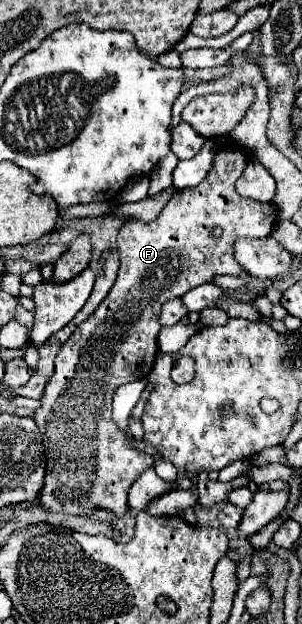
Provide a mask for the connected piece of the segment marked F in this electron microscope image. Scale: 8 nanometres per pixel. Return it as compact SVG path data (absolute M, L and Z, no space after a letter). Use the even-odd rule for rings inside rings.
M226 145L226 147L222 147L222 151L220 151L218 157L216 157L214 169L210 171L210 175L208 175L198 187L194 187L194 189L192 189L192 187L186 187L184 191L176 191L176 193L172 195L172 199L166 203L166 207L162 209L162 213L158 215L158 219L154 219L152 223L144 223L144 221L138 221L138 219L128 219L128 221L124 223L124 227L120 229L120 233L118 233L118 253L120 253L120 271L118 271L118 277L116 277L116 281L114 281L114 285L112 285L108 297L96 307L96 311L94 311L86 321L82 321L82 323L76 327L76 331L70 335L70 339L62 345L60 353L56 355L56 369L54 369L54 375L50 377L50 381L48 381L48 385L46 385L46 389L44 389L42 407L36 409L36 413L34 413L34 421L36 421L38 429L40 429L42 443L44 443L44 447L46 447L46 451L44 451L44 455L46 455L46 475L44 475L42 491L40 491L40 495L38 495L38 503L40 503L42 509L54 511L54 513L68 513L68 515L88 515L88 513L94 511L94 509L106 509L106 511L112 511L114 515L122 517L122 515L126 515L126 511L128 511L128 489L132 487L132 483L136 481L136 477L138 477L142 471L146 471L146 469L150 469L150 467L154 465L154 459L152 459L148 453L142 453L142 451L134 449L130 431L120 431L120 429L114 425L114 421L112 421L112 395L114 395L114 391L116 391L120 385L132 383L132 381L136 381L136 379L142 379L142 377L146 377L146 375L152 371L154 359L156 359L156 355L158 355L156 337L158 337L158 331L160 331L160 321L158 321L158 317L160 317L160 307L162 307L168 299L182 297L182 295L188 293L192 287L198 287L198 285L202 285L202 283L208 283L210 279L214 279L214 277L218 277L218 275L242 275L244 269L236 263L236 259L234 259L234 255L232 255L234 241L240 239L240 237L268 237L270 231L272 231L272 227L276 225L276 219L278 219L278 217L276 217L276 209L274 209L270 203L246 199L246 197L238 195L238 191L236 191L236 187L234 187L236 181L240 179L242 171L244 171L244 167L246 167L246 155L244 155L242 151L244 151L244 149L238 147L238 145ZM212 227L222 227L222 229L224 229L224 235L222 235L220 239L214 239L214 237L210 235Z

